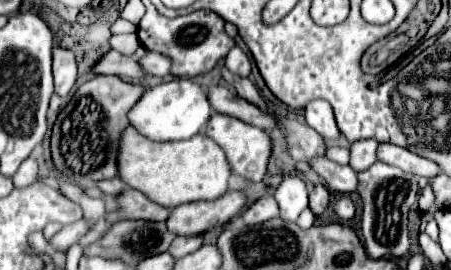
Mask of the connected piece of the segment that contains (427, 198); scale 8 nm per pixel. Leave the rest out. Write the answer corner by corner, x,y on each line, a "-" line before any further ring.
427,184
427,186
419,192
419,210
421,210
421,212
425,212
425,210
433,204
433,200
435,200
435,194
433,194
431,186

